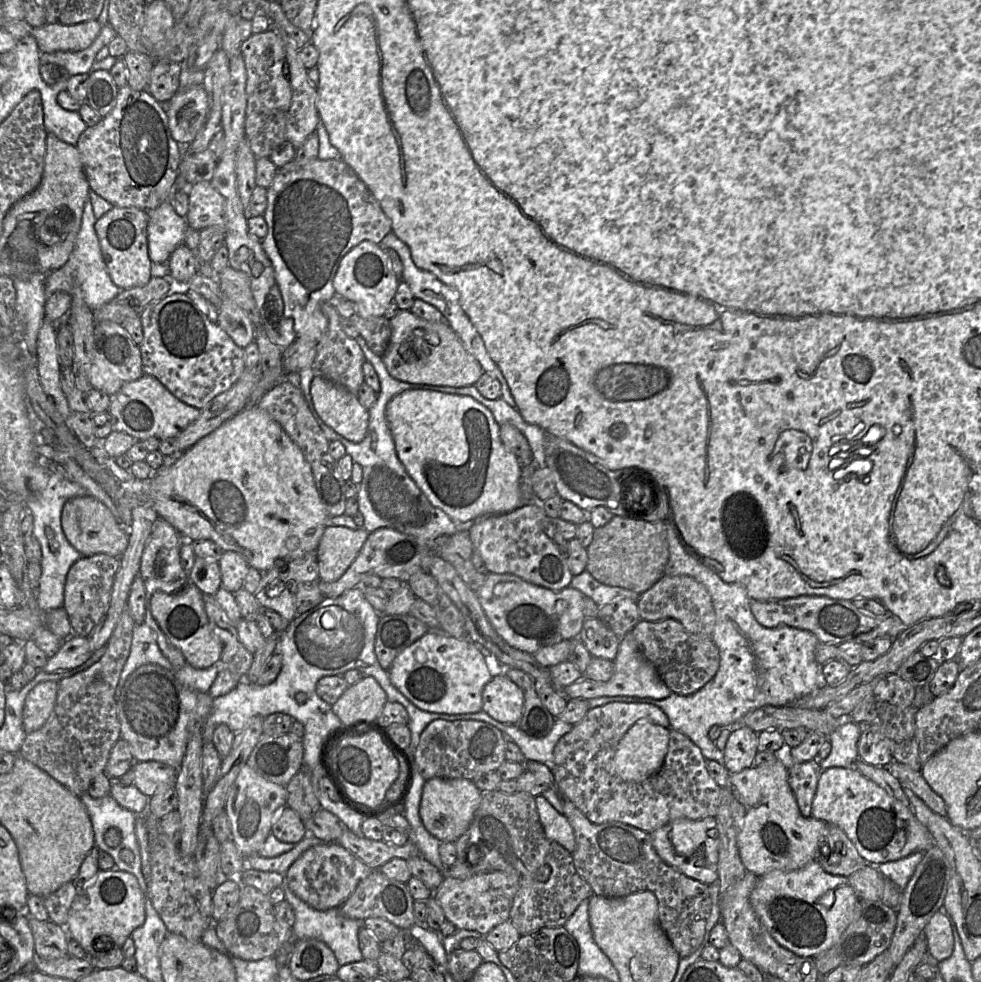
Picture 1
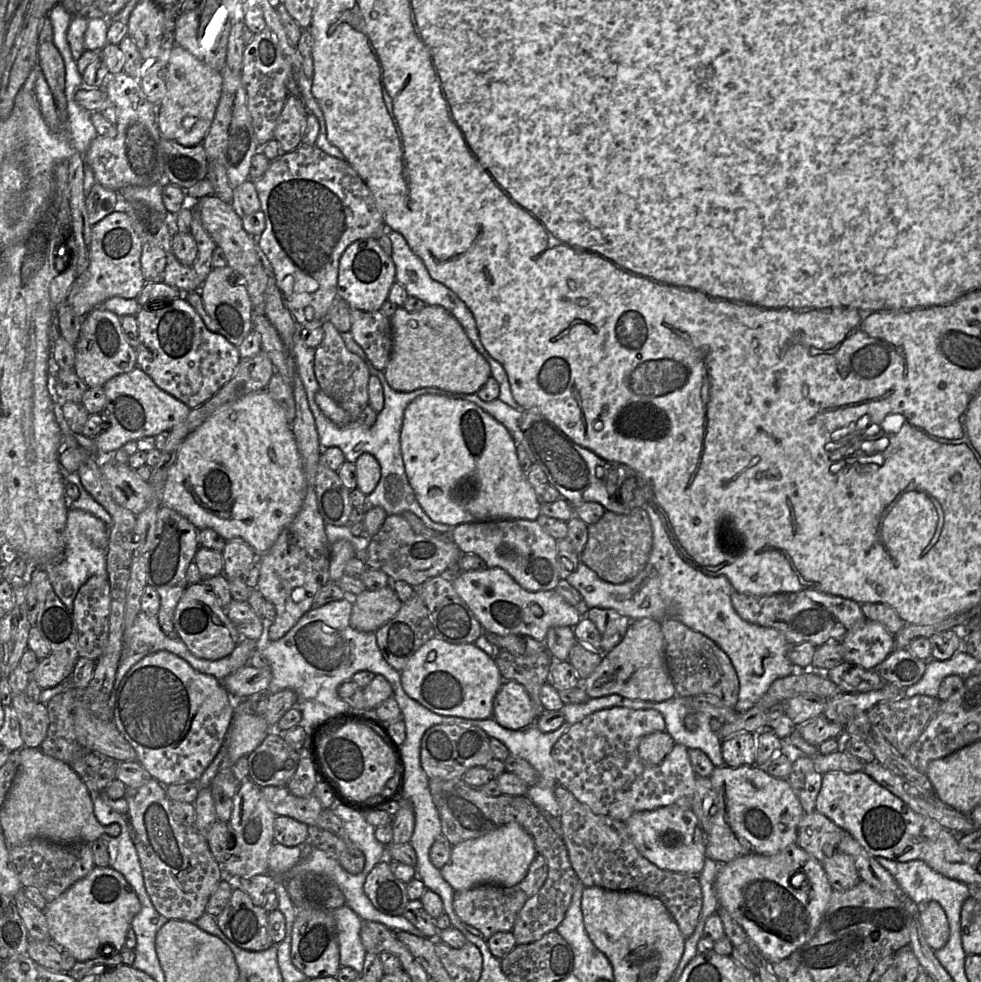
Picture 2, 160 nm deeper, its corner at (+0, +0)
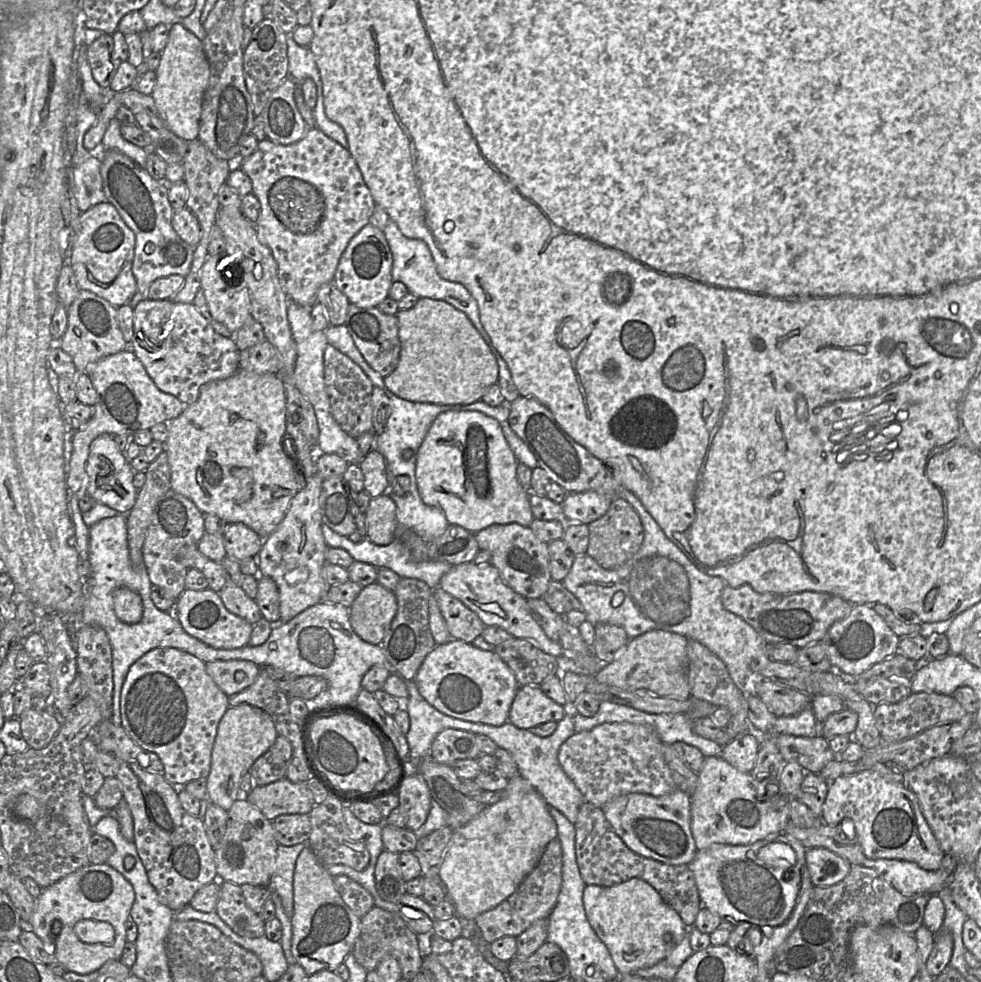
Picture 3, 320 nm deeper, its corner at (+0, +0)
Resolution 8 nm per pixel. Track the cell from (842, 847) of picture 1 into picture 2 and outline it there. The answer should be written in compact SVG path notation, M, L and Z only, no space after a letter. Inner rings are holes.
M817 811L804 813L797 827L796 844L822 863L837 851L845 833L845 830Z

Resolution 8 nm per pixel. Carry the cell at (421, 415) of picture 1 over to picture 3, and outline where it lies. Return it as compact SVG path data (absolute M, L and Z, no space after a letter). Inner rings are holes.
M446 411L431 424L416 453L415 477L422 501L440 509L450 525L460 526L472 533L494 524L516 523L529 526L534 519L529 492L517 478L517 464L499 422L479 411Z

